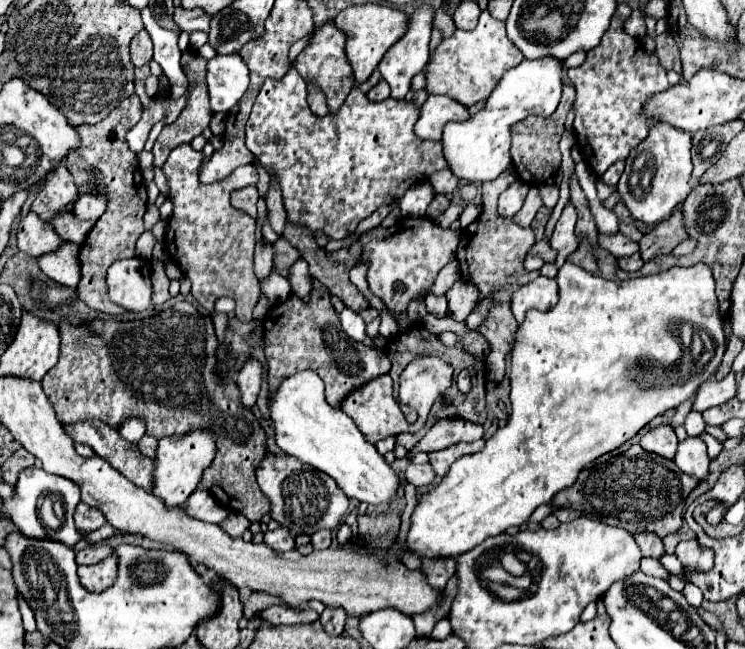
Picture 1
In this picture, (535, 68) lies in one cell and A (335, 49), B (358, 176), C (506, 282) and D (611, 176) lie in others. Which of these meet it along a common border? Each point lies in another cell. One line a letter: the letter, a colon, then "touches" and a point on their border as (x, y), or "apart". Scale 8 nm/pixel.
A: apart
B: touches (442, 153)
C: touches (497, 176)
D: apart

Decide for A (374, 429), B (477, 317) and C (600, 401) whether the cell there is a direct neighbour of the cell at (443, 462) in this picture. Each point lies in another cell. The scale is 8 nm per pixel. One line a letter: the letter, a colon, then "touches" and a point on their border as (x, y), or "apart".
A: apart
B: apart
C: touches (460, 457)

